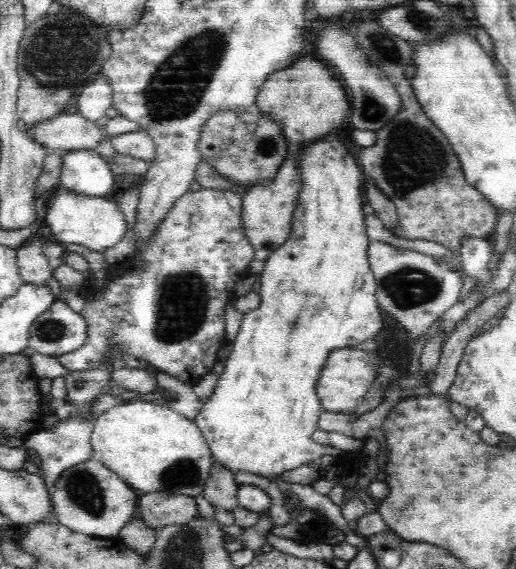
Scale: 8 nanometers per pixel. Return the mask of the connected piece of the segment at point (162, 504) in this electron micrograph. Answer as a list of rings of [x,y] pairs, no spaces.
[[[151,491],[140,494],[137,514],[147,526],[157,530],[165,525],[189,522],[198,516],[198,503],[191,495]]]

